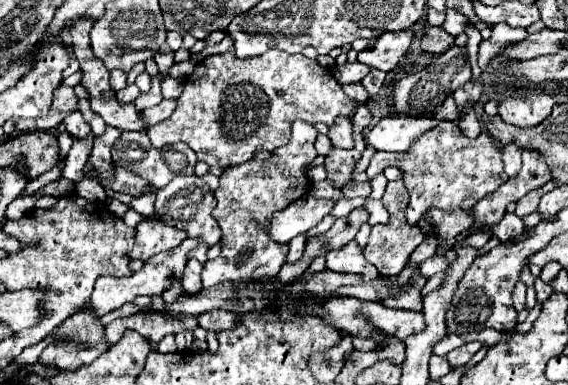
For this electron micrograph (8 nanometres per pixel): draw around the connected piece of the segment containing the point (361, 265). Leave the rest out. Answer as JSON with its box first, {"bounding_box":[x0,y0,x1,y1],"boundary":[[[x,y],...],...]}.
{"bounding_box":[327,241,379,281],"boundary":[[[357,241],[347,243],[339,251],[327,253],[327,269],[337,271],[337,273],[357,273],[363,275],[365,281],[371,281],[379,275],[377,267],[373,267],[365,257]]]}

